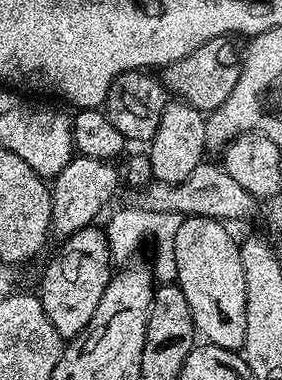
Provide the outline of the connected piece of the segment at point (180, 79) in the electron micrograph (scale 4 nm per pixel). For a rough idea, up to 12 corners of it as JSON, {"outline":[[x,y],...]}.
{"outline":[[229,37],[213,38],[161,71],[175,99],[209,112],[242,71]]}

